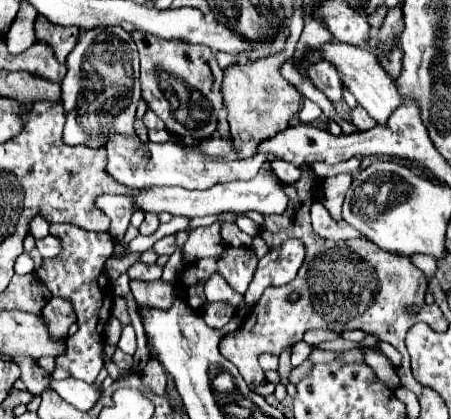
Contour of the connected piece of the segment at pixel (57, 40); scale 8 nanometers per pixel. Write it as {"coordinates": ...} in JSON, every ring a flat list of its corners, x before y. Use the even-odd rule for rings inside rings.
{"coordinates":[[35,27,35,33,37,39,43,39,53,47,59,63,65,63,67,55,73,51,79,37,77,27]]}

